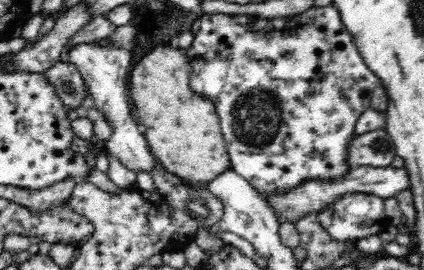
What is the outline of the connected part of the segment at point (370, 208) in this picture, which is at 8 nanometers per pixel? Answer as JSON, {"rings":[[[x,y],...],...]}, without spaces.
{"rings":[[[346,193],[332,207],[317,214],[319,224],[334,241],[359,242],[386,230],[384,199],[362,193]]]}

